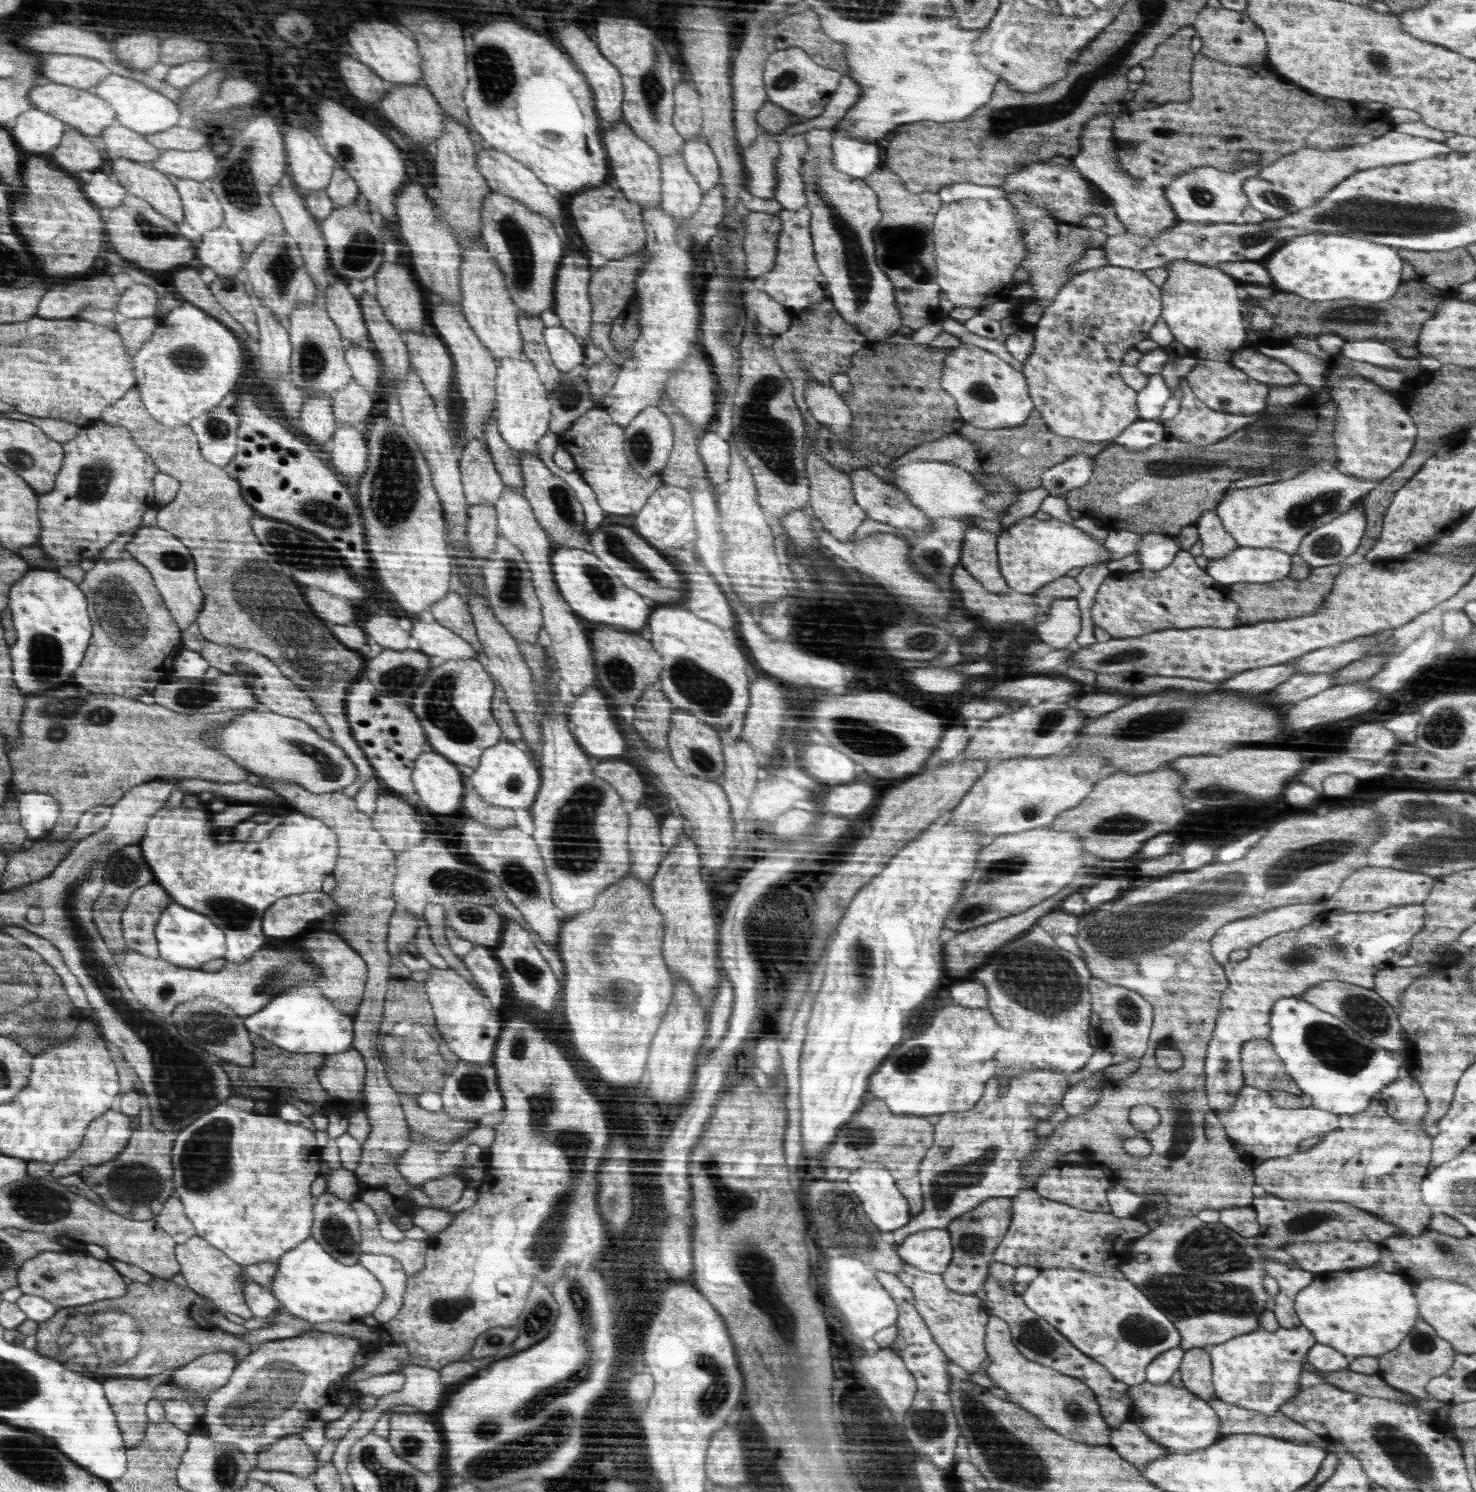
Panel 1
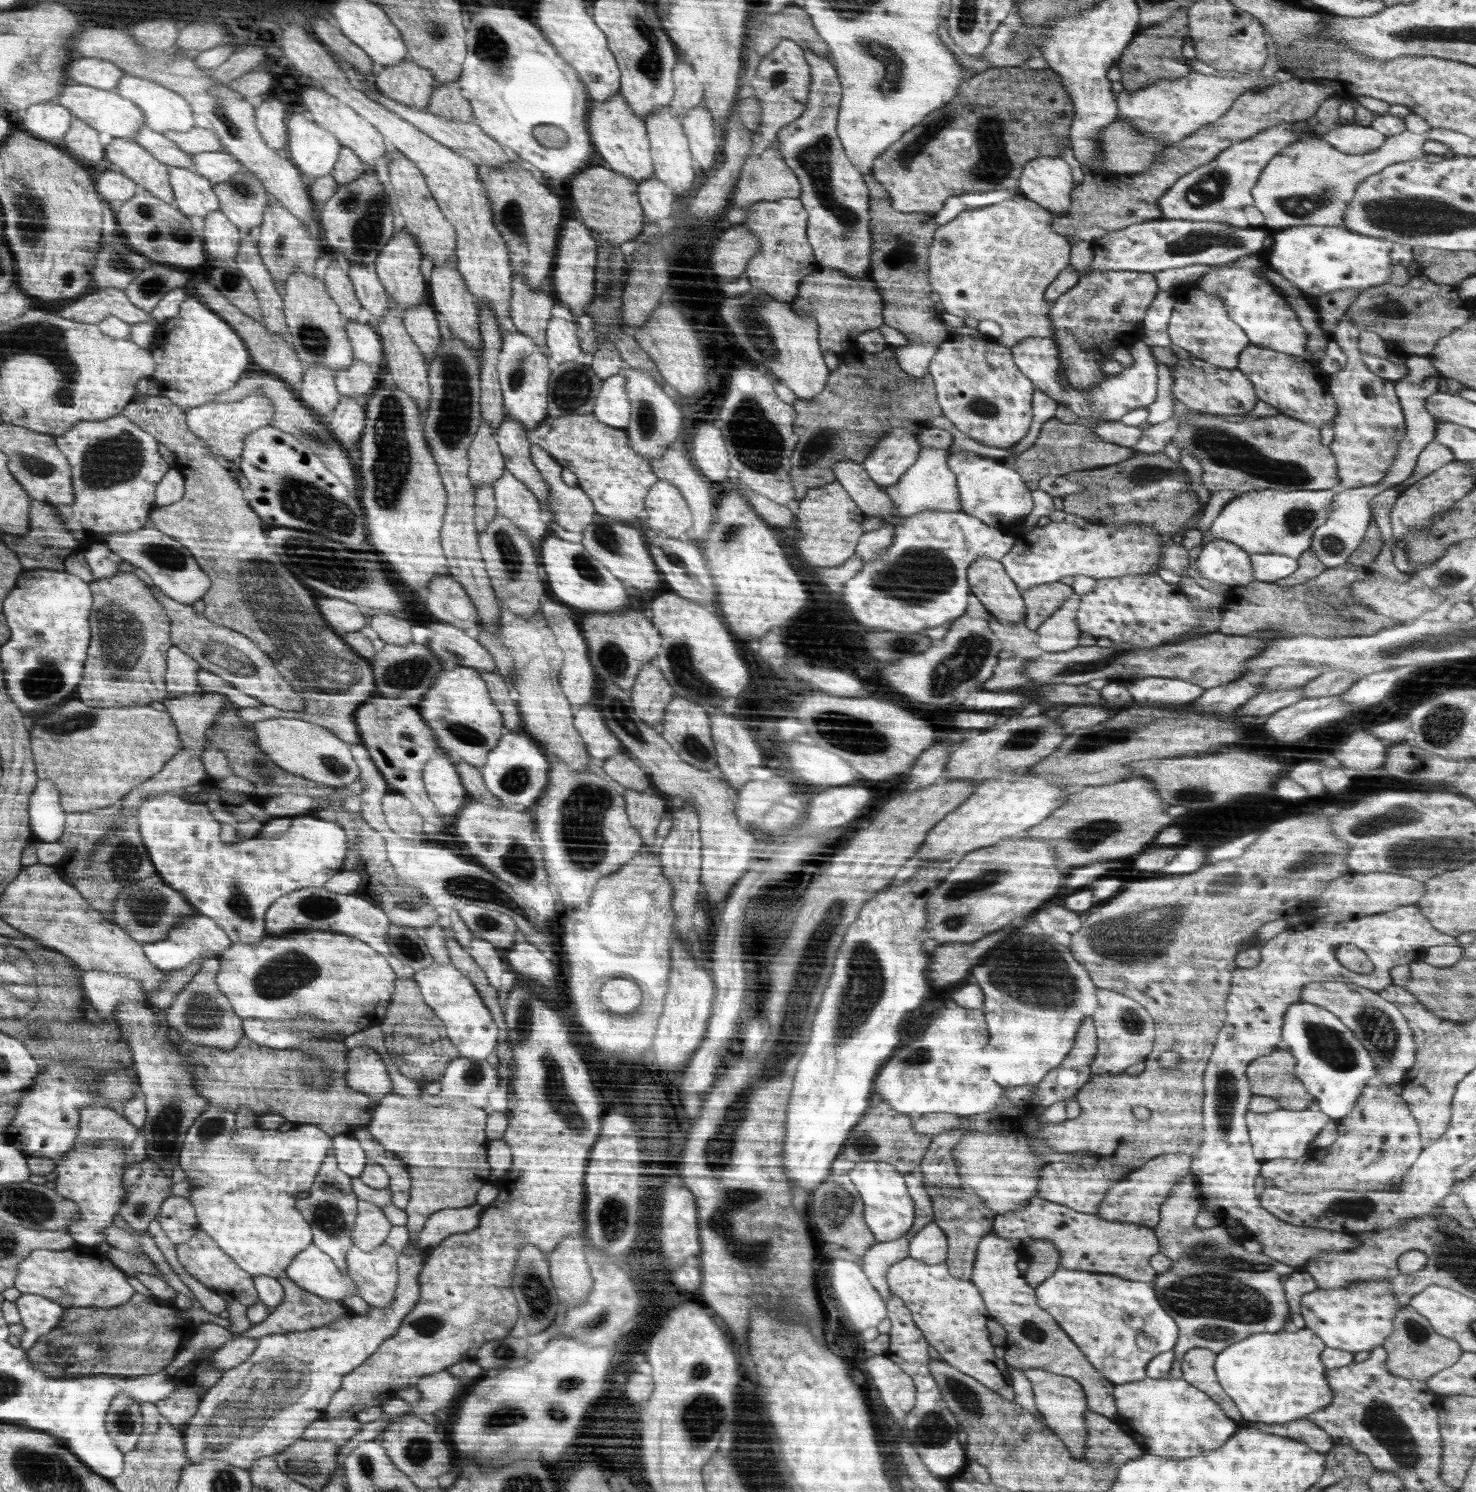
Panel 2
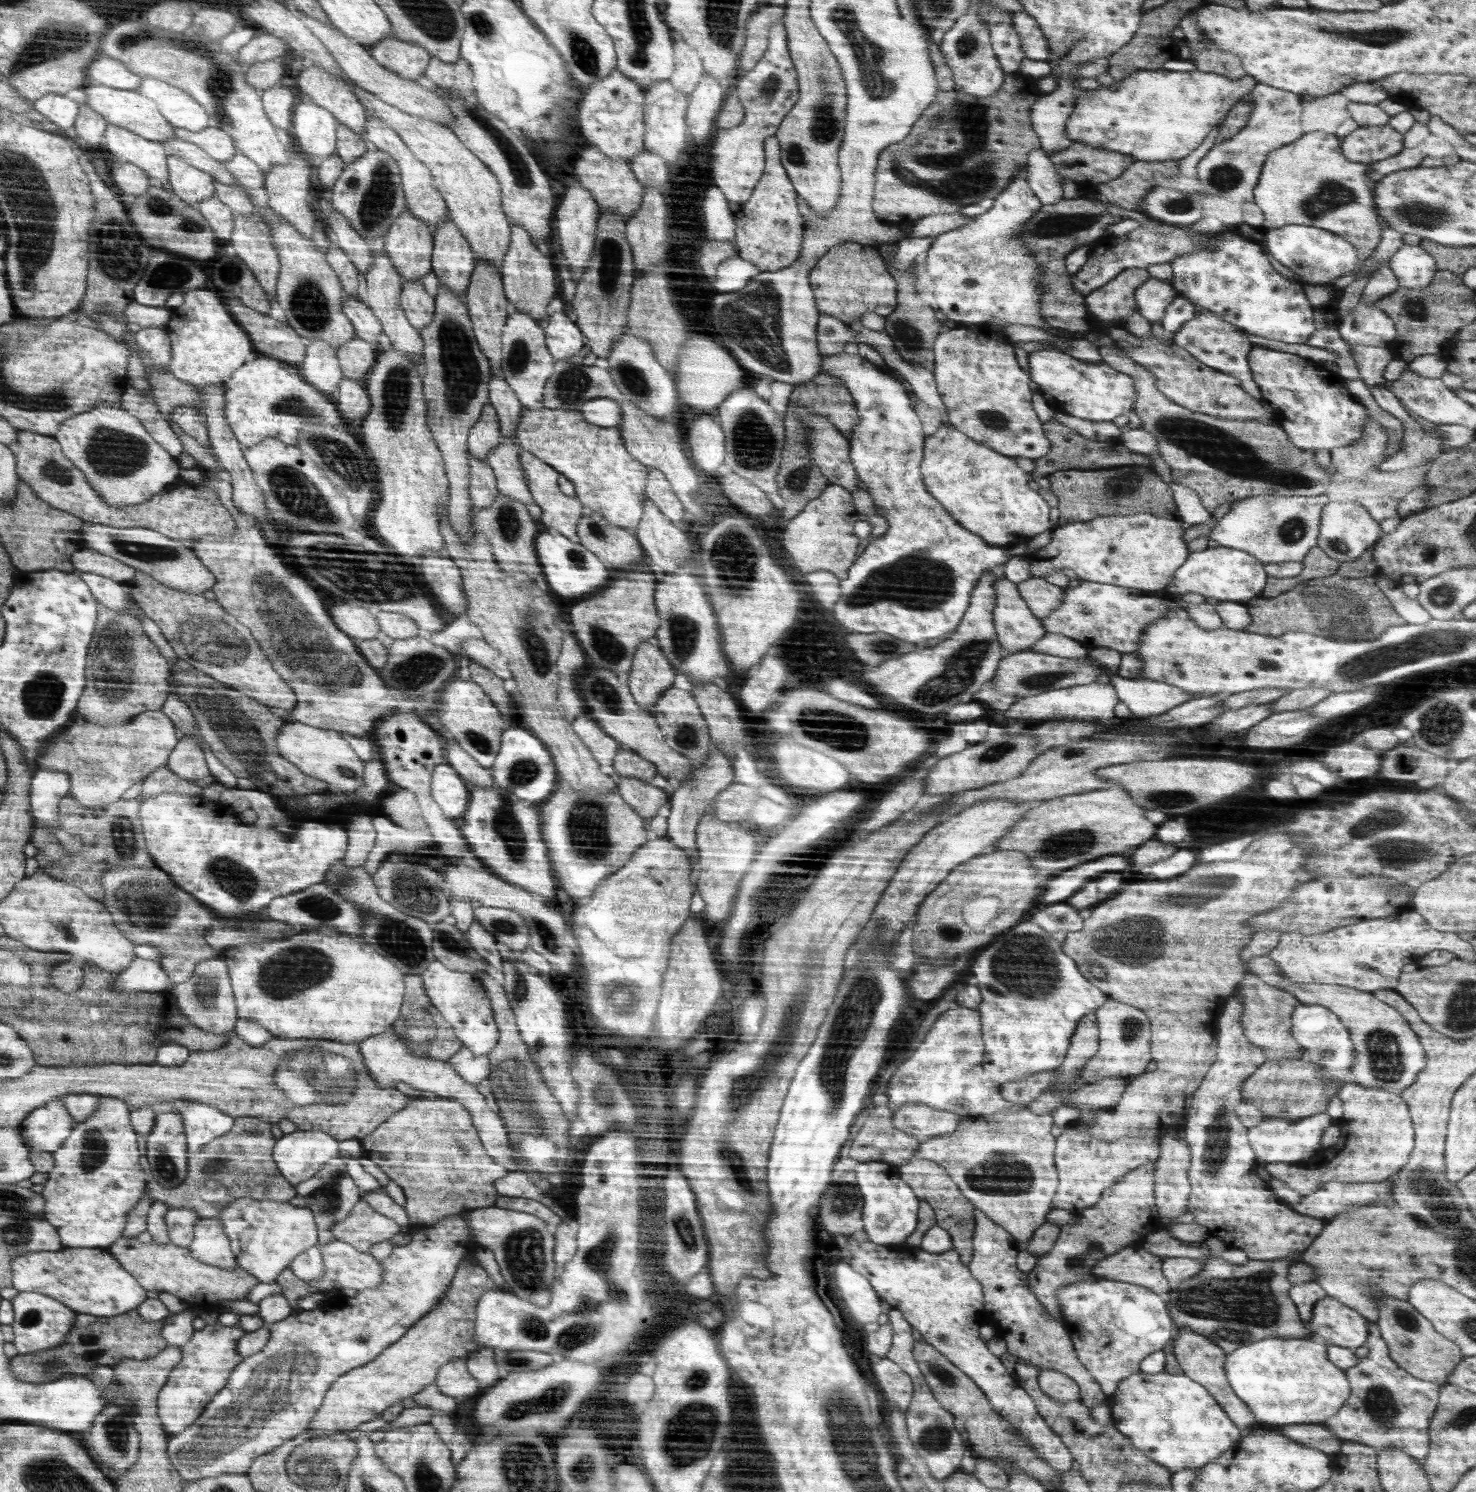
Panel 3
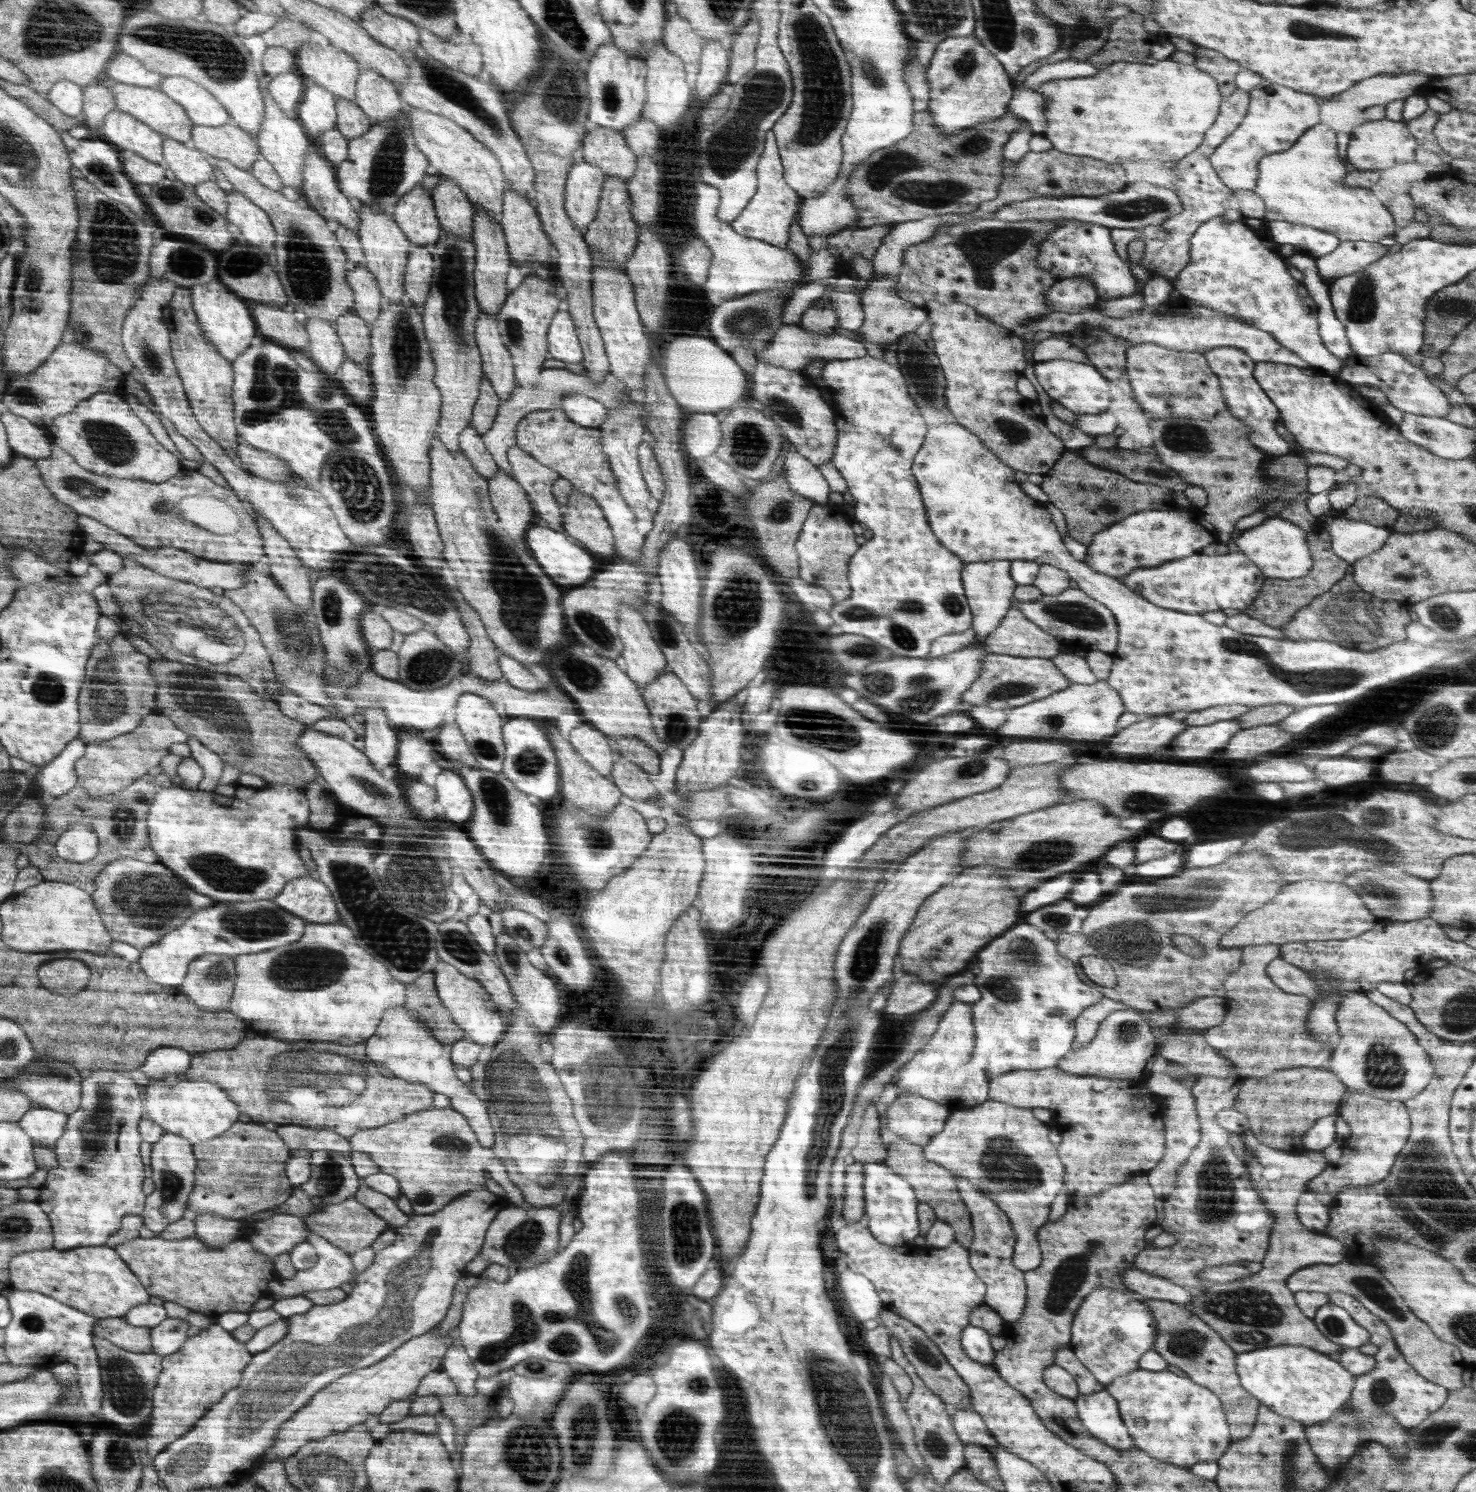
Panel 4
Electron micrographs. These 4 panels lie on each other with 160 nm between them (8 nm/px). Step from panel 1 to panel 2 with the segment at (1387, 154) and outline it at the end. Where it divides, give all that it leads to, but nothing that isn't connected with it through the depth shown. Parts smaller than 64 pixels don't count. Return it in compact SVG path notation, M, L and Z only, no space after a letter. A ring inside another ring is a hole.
M1356 122L1351 125L1341 125L1337 129L1328 129L1328 132L1324 133L1322 137L1307 135L1285 146L1264 167L1258 182L1255 182L1251 190L1254 206L1264 215L1264 227L1272 231L1292 226L1345 228L1343 214L1360 182L1395 162L1406 162L1425 157L1423 144L1427 139L1425 134L1412 133L1408 130L1388 137L1371 126L1358 125Z

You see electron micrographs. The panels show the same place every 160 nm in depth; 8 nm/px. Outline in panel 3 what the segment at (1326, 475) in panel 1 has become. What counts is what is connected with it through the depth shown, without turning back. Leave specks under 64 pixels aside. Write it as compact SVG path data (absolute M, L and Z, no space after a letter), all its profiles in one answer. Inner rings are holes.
M1254 495L1235 503L1221 504L1211 513L1211 517L1217 522L1212 529L1208 539L1216 540L1220 546L1246 551L1256 558L1260 563L1282 563L1282 562L1304 562L1311 548L1317 546L1318 529L1321 519L1321 512L1324 506L1329 503L1326 495L1313 497L1307 496L1268 496Z

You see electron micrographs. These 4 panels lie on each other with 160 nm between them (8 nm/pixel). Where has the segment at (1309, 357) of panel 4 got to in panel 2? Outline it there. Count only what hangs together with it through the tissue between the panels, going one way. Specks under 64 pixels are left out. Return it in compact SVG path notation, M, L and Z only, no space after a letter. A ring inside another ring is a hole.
M1254 254L1241 256L1232 262L1217 265L1206 275L1189 285L1193 290L1222 298L1228 316L1247 334L1249 343L1281 353L1303 355L1307 346L1308 334L1299 323L1299 317L1288 307L1286 298L1276 292L1276 287L1260 276L1262 260Z

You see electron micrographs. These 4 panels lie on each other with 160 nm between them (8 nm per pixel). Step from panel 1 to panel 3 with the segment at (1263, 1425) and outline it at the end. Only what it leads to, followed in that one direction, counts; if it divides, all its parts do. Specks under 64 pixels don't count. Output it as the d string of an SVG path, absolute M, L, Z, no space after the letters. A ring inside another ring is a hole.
M1319 1423L1282 1425L1276 1430L1294 1442L1319 1450L1331 1457L1339 1452L1343 1444L1340 1438L1331 1434L1323 1424Z

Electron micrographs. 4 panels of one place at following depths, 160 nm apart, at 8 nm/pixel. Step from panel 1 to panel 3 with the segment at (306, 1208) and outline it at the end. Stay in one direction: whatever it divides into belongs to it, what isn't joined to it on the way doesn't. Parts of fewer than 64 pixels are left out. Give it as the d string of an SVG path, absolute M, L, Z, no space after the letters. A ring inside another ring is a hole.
M176 1100L173 1103L173 1109L183 1116L189 1156L234 1128L236 1118L209 1103L196 1100ZM297 1130L276 1139L272 1158L282 1176L294 1187L312 1178L328 1160L340 1156L339 1141L321 1130ZM242 1197L220 1209L218 1219L237 1264L259 1282L274 1282L300 1254L319 1242L312 1211L292 1206L290 1202Z

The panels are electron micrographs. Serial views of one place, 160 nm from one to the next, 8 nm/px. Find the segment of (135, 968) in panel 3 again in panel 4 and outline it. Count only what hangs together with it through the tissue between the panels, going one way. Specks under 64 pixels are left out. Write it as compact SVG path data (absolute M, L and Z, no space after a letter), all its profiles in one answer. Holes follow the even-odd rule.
M274 900L218 904L192 914L179 928L147 946L141 951L138 963L152 982L166 987L181 986L187 976L188 965L195 958L208 954L234 958L238 954L259 953L286 946L300 940L307 923L303 918L278 907Z

